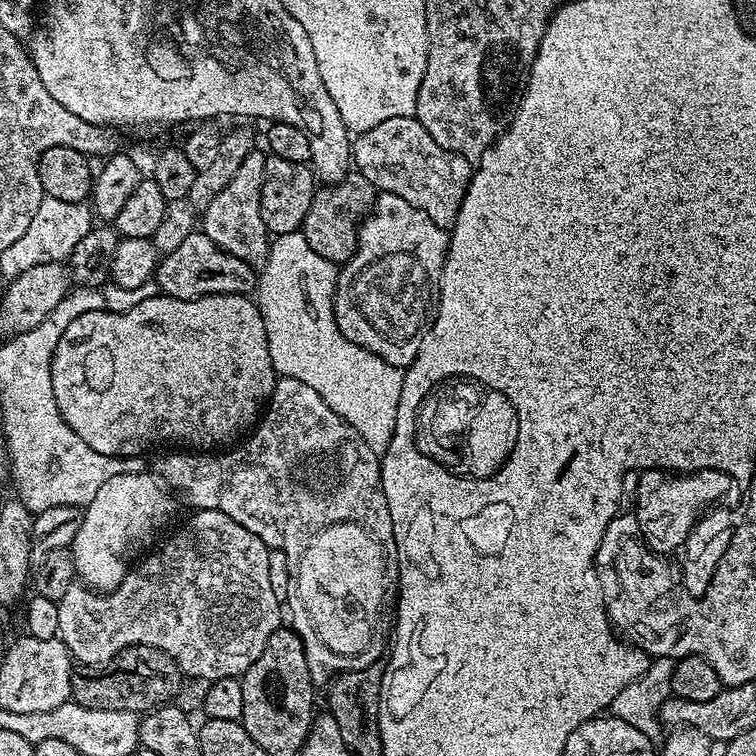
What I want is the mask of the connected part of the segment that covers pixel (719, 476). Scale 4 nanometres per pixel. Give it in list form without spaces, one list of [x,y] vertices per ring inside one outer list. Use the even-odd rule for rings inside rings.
[[[706,467],[698,470],[686,476],[662,471],[639,473],[636,489],[639,491],[640,522],[656,548],[681,549],[703,512],[734,488],[732,477],[725,472]]]

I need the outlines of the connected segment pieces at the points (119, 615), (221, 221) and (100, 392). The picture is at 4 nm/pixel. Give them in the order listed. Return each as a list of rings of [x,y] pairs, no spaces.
[[[201,508],[191,514],[193,516],[164,545],[153,547],[139,563],[129,568],[126,578],[113,592],[94,592],[87,586],[73,586],[56,601],[58,638],[68,647],[77,665],[111,664],[122,649],[135,644],[162,650],[174,658],[185,677],[197,676],[210,681],[243,677],[244,672],[258,662],[258,654],[266,647],[266,638],[282,624],[282,604],[274,598],[270,586],[269,548],[258,534],[250,534],[246,526],[238,526],[234,518],[218,510]]]
[[[254,150],[244,159],[242,166],[234,170],[234,178],[226,182],[226,186],[212,202],[202,209],[202,230],[224,252],[234,254],[234,258],[242,258],[242,262],[253,266],[263,265],[268,256],[270,234],[266,230],[266,222],[262,222],[262,206],[260,191],[266,178],[266,162],[268,156],[263,151]]]
[[[238,294],[199,296],[196,300],[179,300],[173,296],[155,295],[149,300],[138,301],[133,308],[128,308],[125,312],[105,310],[82,314],[78,318],[74,318],[74,322],[70,322],[70,326],[66,326],[66,334],[62,334],[62,338],[58,338],[58,346],[52,351],[54,402],[58,402],[58,410],[66,422],[66,426],[70,426],[70,430],[74,430],[74,434],[78,434],[78,438],[82,438],[82,442],[86,442],[86,446],[90,446],[90,450],[98,450],[98,454],[103,456],[129,458],[128,456],[136,456],[139,452],[146,451],[151,444],[169,444],[167,447],[172,450],[223,449],[241,439],[240,431],[244,427],[247,429],[257,423],[268,397],[276,388],[278,377],[270,362],[266,326],[262,322],[260,307],[257,306],[255,299]]]

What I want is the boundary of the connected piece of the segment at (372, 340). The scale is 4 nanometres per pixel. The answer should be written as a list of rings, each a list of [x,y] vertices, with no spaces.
[[[380,192],[372,211],[364,217],[356,233],[356,252],[342,265],[336,277],[332,309],[338,330],[350,342],[378,354],[396,368],[407,369],[414,362],[421,339],[436,315],[440,298],[440,275],[448,257],[449,233],[439,228],[398,194]]]

